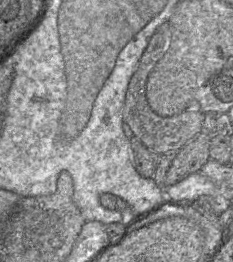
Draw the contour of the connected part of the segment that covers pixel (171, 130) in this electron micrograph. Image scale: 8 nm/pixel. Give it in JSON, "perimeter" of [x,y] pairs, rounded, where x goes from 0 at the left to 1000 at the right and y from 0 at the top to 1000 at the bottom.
{"perimeter":[[[717,80],[691,92],[644,145],[588,263],[554,309],[528,408],[528,462],[554,477],[575,515],[627,565],[687,592],[768,576],[803,542],[871,496],[880,450],[880,431],[854,416],[798,416],[760,439],[695,447],[670,435],[635,397],[627,374],[635,290],[717,195],[730,149],[734,115]]]}

